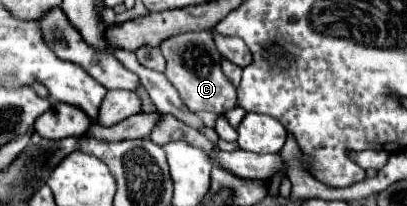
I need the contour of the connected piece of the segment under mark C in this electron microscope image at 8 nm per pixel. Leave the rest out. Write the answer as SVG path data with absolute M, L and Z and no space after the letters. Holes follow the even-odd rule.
M197 31L197 33L181 33L181 35L173 35L173 37L169 37L169 39L165 39L161 45L161 51L163 51L163 57L167 59L167 71L165 71L165 75L167 75L167 79L171 81L171 85L179 91L179 95L181 95L181 99L183 99L183 103L191 109L191 111L213 111L213 113L219 113L219 115L223 115L223 113L227 113L229 109L233 109L233 107L237 107L237 87L233 85L233 83L229 83L229 79L225 77L225 73L221 71L221 53L217 51L217 47L215 47L215 43L213 43L213 35L209 33L209 31ZM191 51L199 51L199 57L195 57L195 59L191 59L191 57L187 57L187 55L191 55ZM187 61L197 61L195 65L187 65Z

